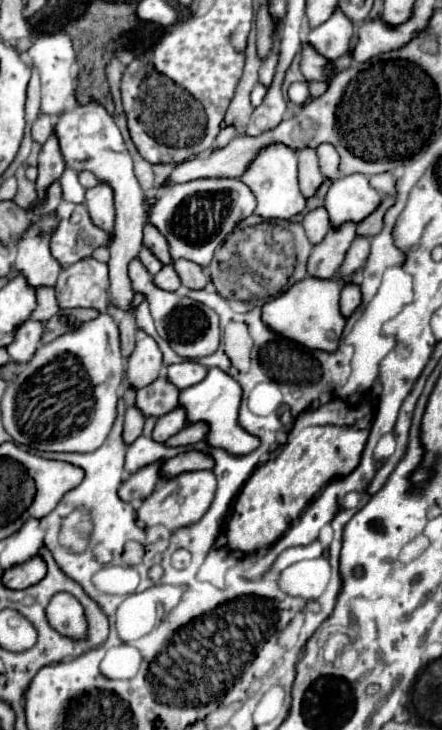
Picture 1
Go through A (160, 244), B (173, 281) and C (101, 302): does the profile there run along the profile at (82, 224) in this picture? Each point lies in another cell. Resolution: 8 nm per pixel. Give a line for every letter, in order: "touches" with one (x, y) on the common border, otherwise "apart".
A: apart
B: apart
C: touches (76, 261)

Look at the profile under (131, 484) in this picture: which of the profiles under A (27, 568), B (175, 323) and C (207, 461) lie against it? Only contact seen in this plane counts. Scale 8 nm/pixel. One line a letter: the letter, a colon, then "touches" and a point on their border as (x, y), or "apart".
A: apart
B: apart
C: touches (161, 468)

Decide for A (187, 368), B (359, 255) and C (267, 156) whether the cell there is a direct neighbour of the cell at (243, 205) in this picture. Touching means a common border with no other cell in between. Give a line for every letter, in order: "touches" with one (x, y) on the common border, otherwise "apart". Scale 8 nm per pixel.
A: apart
B: apart
C: touches (251, 191)

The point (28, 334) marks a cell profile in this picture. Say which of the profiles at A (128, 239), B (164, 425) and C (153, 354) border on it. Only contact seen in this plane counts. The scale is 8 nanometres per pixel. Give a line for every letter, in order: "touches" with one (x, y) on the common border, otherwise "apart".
A: apart
B: apart
C: apart

